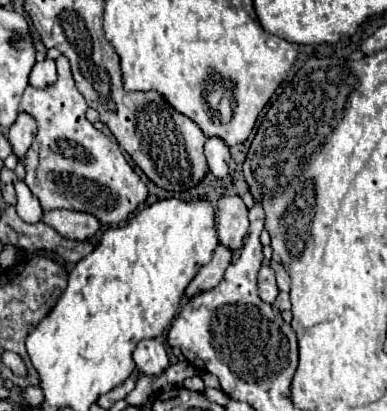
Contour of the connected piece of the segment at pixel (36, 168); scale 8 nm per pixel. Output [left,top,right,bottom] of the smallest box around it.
[19,55,147,225]

